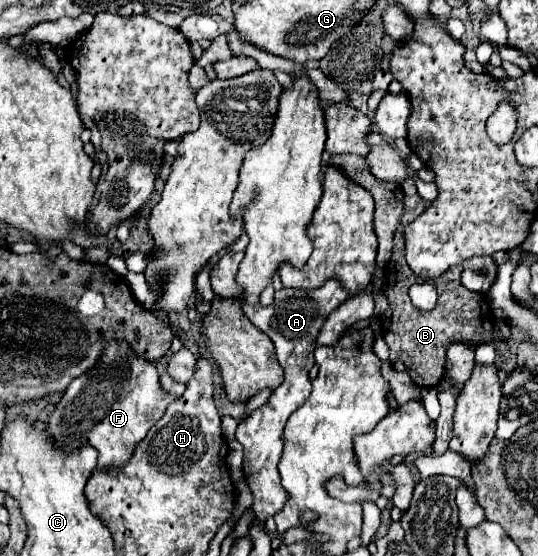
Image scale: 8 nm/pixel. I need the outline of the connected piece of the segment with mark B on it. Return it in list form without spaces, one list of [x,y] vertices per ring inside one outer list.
[[[404,226],[398,228],[394,236],[394,250],[392,258],[386,266],[386,288],[382,294],[388,298],[388,310],[382,314],[382,330],[384,340],[390,348],[390,364],[398,372],[408,372],[410,378],[414,378],[414,384],[420,388],[432,388],[438,386],[444,378],[444,362],[446,362],[446,348],[454,342],[466,342],[466,344],[480,344],[482,340],[488,340],[494,328],[494,316],[490,312],[490,306],[486,304],[486,296],[478,292],[470,292],[460,284],[460,272],[462,266],[448,268],[442,276],[438,276],[432,284],[438,290],[438,304],[430,312],[422,312],[418,308],[412,308],[412,302],[408,298],[408,288],[416,282],[424,282],[420,276],[414,276],[410,272],[410,266],[404,258],[404,240],[402,240]]]

